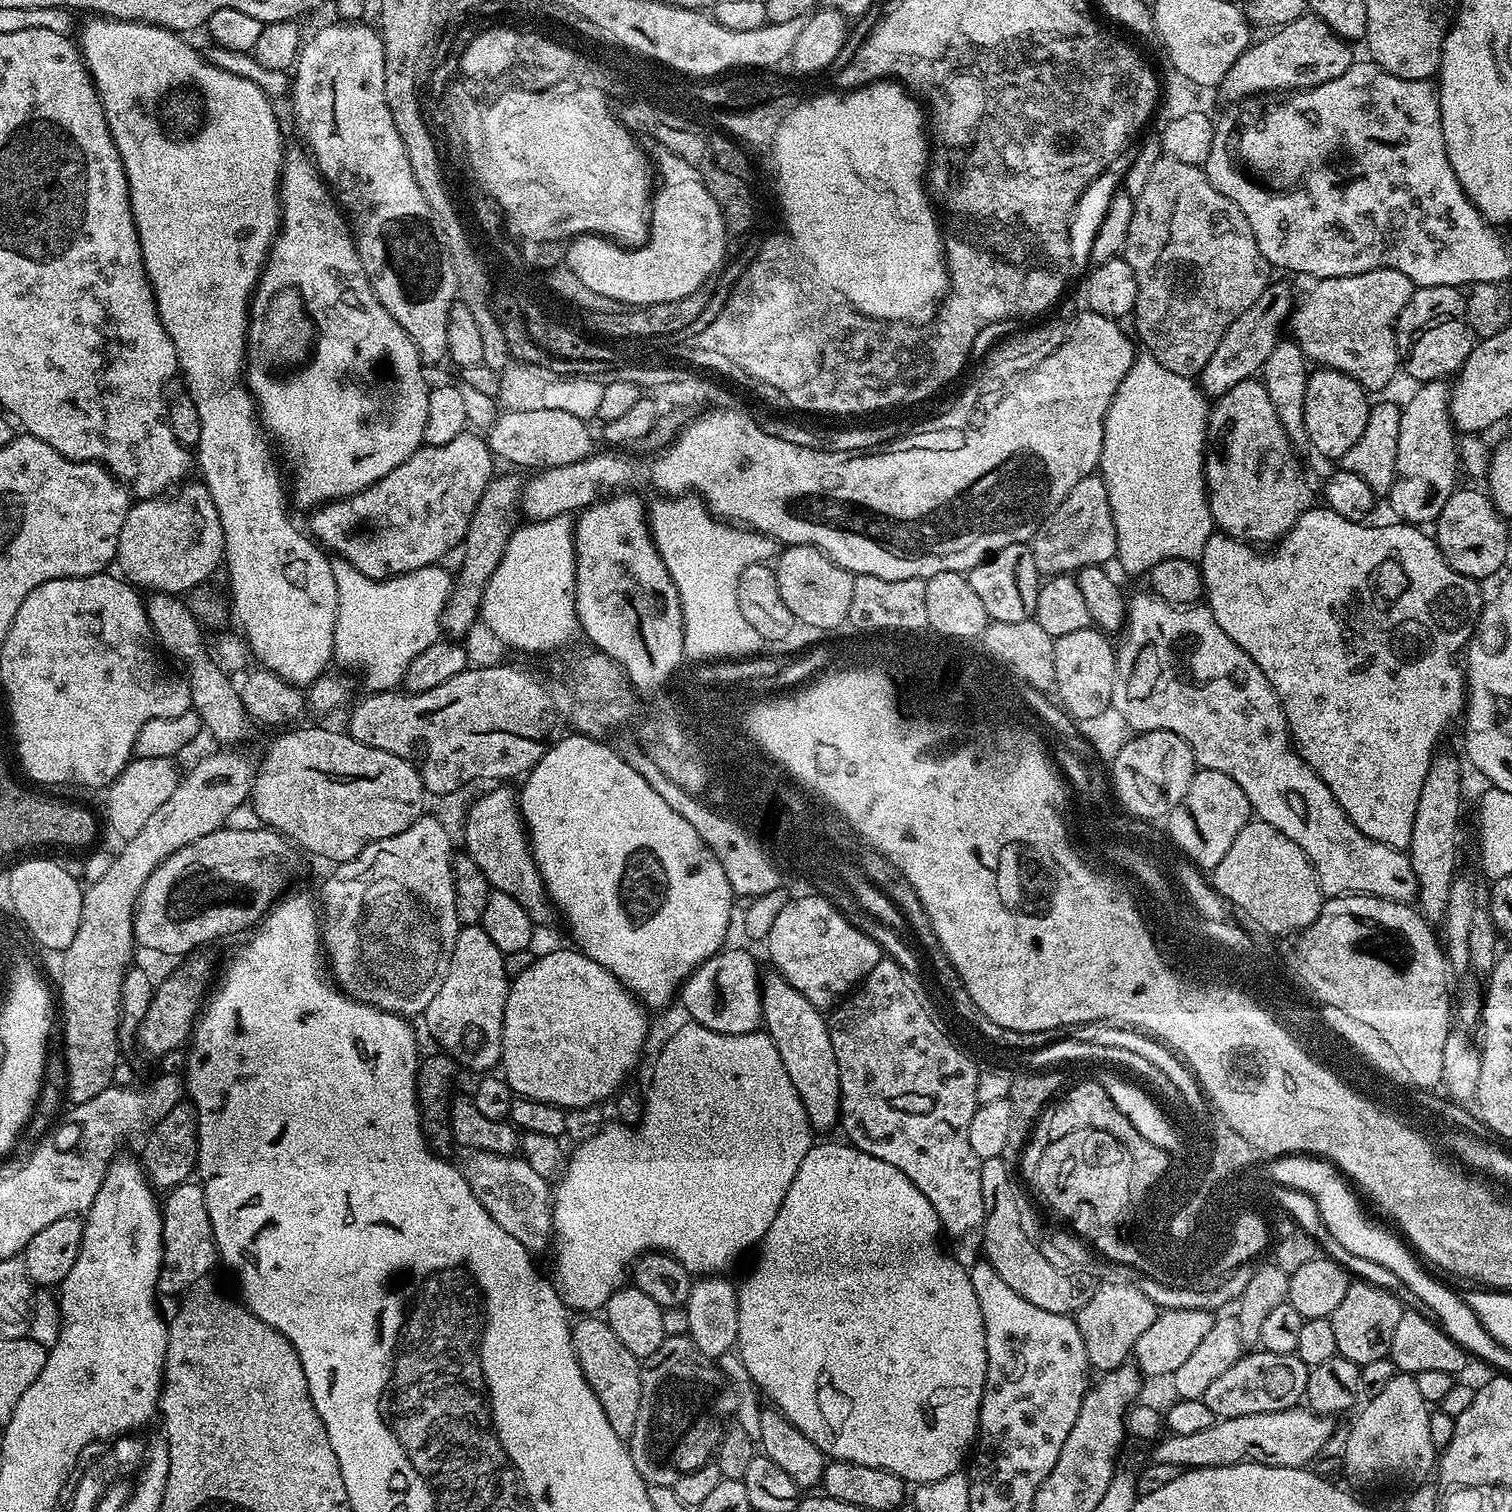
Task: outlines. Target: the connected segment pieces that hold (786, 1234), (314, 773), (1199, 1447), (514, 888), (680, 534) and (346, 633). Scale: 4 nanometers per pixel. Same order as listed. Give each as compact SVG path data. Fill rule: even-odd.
M816 1142L813 1143L811 1150L806 1154L806 1158L802 1158L802 1162L798 1166L798 1174L794 1174L794 1182L790 1182L790 1190L786 1190L786 1198L782 1198L778 1218L774 1218L774 1222L770 1222L770 1230L766 1230L758 1251L760 1251L760 1261L757 1262L756 1269L745 1278L744 1285L742 1283L739 1285L736 1293L738 1298L738 1338L736 1339L735 1351L746 1366L746 1370L755 1382L757 1389L765 1397L768 1395L772 1399L769 1400L771 1407L777 1408L788 1421L794 1426L798 1426L798 1430L802 1430L802 1434L806 1434L806 1438L810 1438L810 1442L814 1442L814 1446L818 1446L818 1450L822 1450L825 1457L832 1460L854 1462L858 1466L874 1466L878 1470L898 1474L898 1478L902 1478L912 1486L938 1482L938 1478L946 1478L946 1474L961 1471L978 1440L980 1403L984 1393L986 1366L988 1365L986 1330L982 1322L982 1306L978 1306L978 1294L974 1294L974 1286L970 1286L968 1269L963 1268L946 1251L945 1245L942 1243L940 1219L934 1210L934 1206L930 1206L930 1198L926 1198L926 1194L922 1194L922 1190L918 1190L918 1186L914 1186L910 1182L910 1178L906 1178L906 1174L902 1174L902 1170L898 1170L898 1166L894 1166L890 1162L882 1162L882 1158L874 1158L874 1154L866 1154L847 1142L841 1142L841 1144L820 1144L820 1142Z
M300 728L297 732L288 731L292 730L283 731L286 733L278 737L269 746L264 761L262 759L259 761L256 778L252 781L250 805L252 804L253 810L256 811L256 816L260 819L257 821L261 825L267 826L271 831L280 833L293 845L298 844L302 849L330 861L330 864L344 863L353 860L366 845L382 842L382 838L394 838L394 834L402 834L402 830L409 828L415 820L419 820L425 811L424 799L426 799L426 793L424 783L418 774L418 770L414 770L414 766L410 766L410 762L406 762L386 750L374 750L374 746L366 746L362 742L358 742L344 730L335 732L332 728Z
M1307 1406L1287 1408L1270 1414L1242 1414L1238 1418L1217 1419L1215 1424L1195 1434L1165 1435L1155 1445L1157 1448L1150 1456L1153 1461L1170 1463L1179 1470L1235 1464L1303 1468L1311 1465L1331 1442L1332 1423L1333 1417L1322 1416Z
M492 786L468 808L468 817L464 820L464 844L466 854L486 874L489 889L510 894L522 910L531 918L533 925L548 924L554 917L554 909L548 892L544 889L544 880L532 857L532 845L528 843L528 833L524 820L520 817L518 796L508 786Z
M695 494L656 499L646 508L648 531L680 595L685 657L692 662L741 659L746 625L736 611L738 574L754 563L753 533L721 522Z
M339 558L332 560L334 586L338 586L338 614L334 626L334 650L332 655L337 665L348 668L360 668L364 675L364 684L369 693L387 692L401 683L404 671L414 662L426 646L441 639L441 620L444 604L451 594L453 573L444 566L419 568L413 572L401 572L389 575L386 580L375 580L362 574L355 566Z

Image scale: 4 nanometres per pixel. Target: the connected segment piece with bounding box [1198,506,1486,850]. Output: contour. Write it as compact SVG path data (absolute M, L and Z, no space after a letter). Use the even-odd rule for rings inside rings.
M1313 506L1301 514L1294 526L1281 536L1278 543L1263 556L1259 547L1245 544L1232 536L1213 534L1206 542L1206 550L1202 550L1200 573L1204 579L1204 595L1206 607L1214 614L1214 622L1258 662L1258 670L1266 674L1274 694L1284 707L1288 735L1300 756L1326 782L1330 794L1342 806L1342 810L1366 834L1366 838L1377 840L1386 846L1407 849L1410 834L1414 830L1414 810L1418 810L1418 794L1422 794L1422 782L1426 782L1426 770L1430 770L1432 758L1438 751L1436 743L1440 735L1461 719L1466 703L1466 676L1456 669L1456 655L1465 651L1472 631L1476 628L1476 619L1480 617L1486 603L1486 596L1480 593L1481 581L1466 578L1466 574L1458 574L1442 558L1440 547L1435 539L1428 536L1423 527L1403 522L1392 524L1372 524L1361 522L1350 526L1342 514L1334 514L1327 506Z

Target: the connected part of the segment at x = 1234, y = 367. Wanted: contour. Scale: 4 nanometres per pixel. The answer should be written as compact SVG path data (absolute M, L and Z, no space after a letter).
M1268 283L1266 290L1262 290L1262 295L1258 297L1258 302L1254 302L1254 306L1250 306L1250 310L1238 314L1238 318L1234 318L1234 322L1230 322L1226 334L1222 334L1222 342L1218 342L1214 354L1210 354L1210 362L1206 362L1206 366L1198 377L1200 391L1209 398L1215 398L1226 394L1226 390L1238 386L1238 382L1253 379L1263 369L1266 358L1270 356L1270 350L1274 350L1274 346L1282 339L1283 332L1280 331L1283 328L1285 331L1293 311L1294 300L1292 304L1291 290L1284 284Z

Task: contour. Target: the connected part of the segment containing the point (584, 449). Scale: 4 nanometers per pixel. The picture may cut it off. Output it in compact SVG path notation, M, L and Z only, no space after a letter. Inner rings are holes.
M504 410L487 429L486 439L488 448L497 461L505 460L520 468L543 470L566 466L593 455L594 447L592 448L592 436L588 433L588 427L585 421L574 418L574 414L566 414L563 410Z

